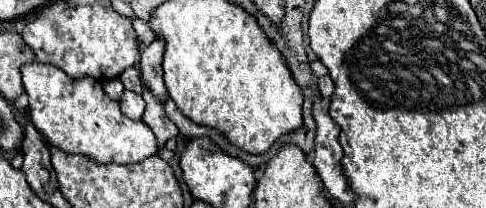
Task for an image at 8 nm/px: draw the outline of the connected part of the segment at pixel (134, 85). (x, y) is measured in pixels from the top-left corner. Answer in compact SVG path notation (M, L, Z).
M127 68L119 78L121 78L125 90L131 90L131 92L135 92L135 94L143 94L143 86L141 86L137 68Z

